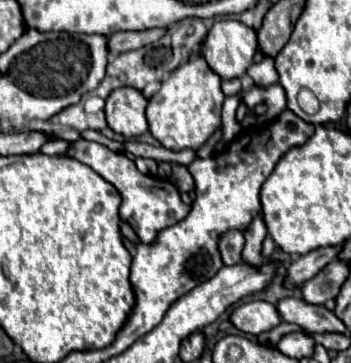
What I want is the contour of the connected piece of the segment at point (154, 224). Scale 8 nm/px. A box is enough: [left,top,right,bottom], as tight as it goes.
[65,139,189,241]

